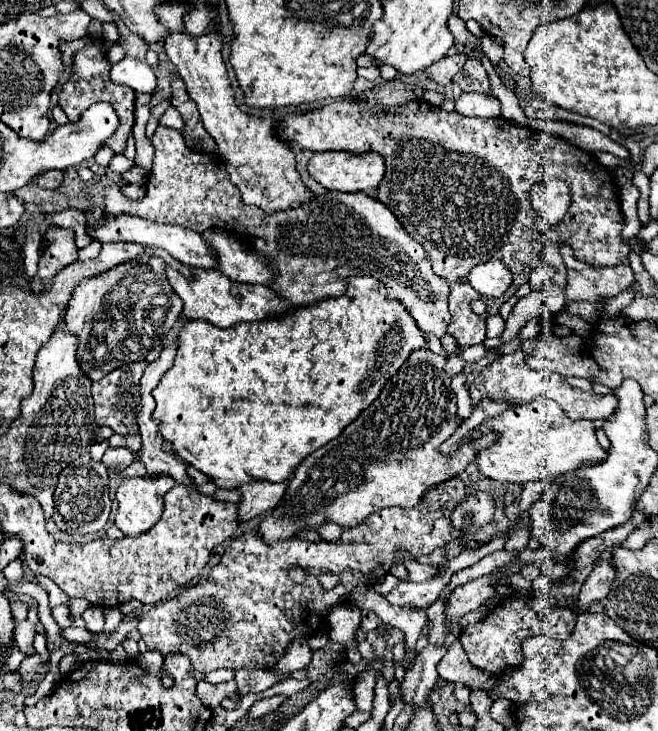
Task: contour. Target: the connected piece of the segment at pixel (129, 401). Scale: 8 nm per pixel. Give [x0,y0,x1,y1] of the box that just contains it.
[92,361,148,435]

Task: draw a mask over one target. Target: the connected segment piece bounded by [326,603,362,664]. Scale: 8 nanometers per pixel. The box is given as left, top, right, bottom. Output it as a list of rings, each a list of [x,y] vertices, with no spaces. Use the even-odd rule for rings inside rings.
[[[338,603],[326,613],[326,621],[332,625],[330,639],[334,643],[344,645],[348,660],[358,663],[362,657],[354,641],[354,631],[360,625],[360,609],[346,603]]]

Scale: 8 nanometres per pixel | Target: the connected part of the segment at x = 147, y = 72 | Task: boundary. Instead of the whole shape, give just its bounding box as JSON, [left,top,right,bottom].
[110,57,156,93]

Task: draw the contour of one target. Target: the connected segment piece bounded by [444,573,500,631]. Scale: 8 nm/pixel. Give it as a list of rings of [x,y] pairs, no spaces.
[[[490,573],[484,577],[478,577],[466,585],[460,585],[452,591],[444,615],[446,615],[446,629],[452,631],[454,625],[458,625],[462,621],[462,617],[482,605],[488,603],[490,597],[496,595],[496,591],[492,589],[492,585],[496,583],[496,577],[500,573]]]

